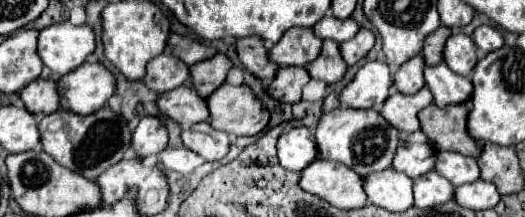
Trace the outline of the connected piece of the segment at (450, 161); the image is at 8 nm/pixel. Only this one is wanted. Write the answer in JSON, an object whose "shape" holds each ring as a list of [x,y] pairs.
{"shape":[[[438,152],[436,172],[448,178],[454,186],[476,182],[480,178],[480,168],[476,164],[476,158],[454,152]]]}

